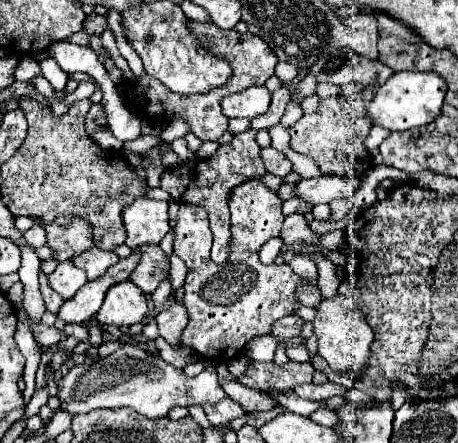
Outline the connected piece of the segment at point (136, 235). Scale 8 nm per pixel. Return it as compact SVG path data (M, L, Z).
M136 198L130 206L124 208L124 226L128 232L126 244L138 248L144 244L160 244L168 226L168 202Z

